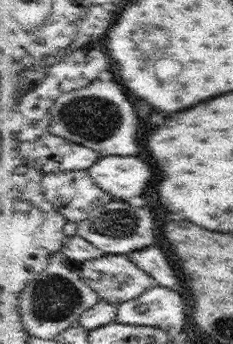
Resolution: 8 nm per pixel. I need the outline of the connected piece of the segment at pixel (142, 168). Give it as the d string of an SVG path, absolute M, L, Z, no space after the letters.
M139 156L103 157L89 171L118 200L143 196L153 180L153 164Z

